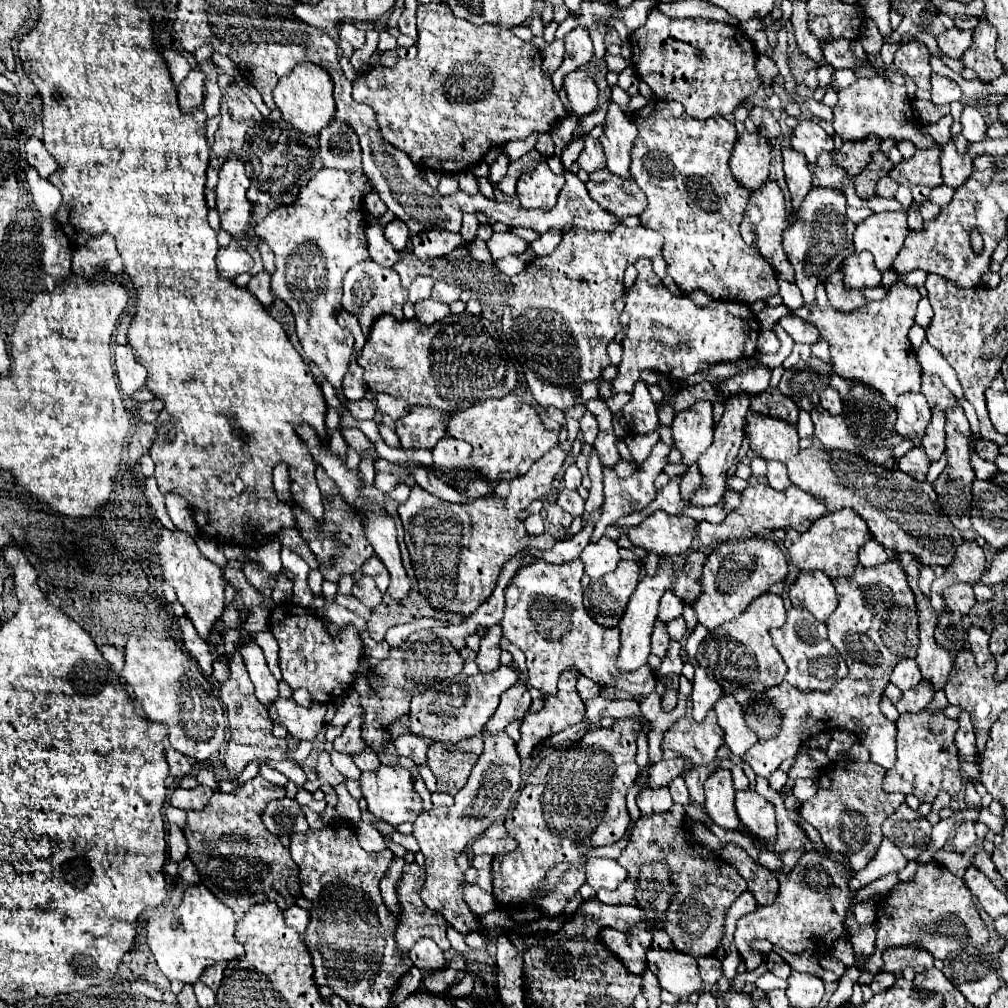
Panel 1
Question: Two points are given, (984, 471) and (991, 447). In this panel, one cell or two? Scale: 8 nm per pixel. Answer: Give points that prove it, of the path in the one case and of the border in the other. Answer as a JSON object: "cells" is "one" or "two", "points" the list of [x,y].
{"cells":"two","points":[[976,453],[978,456],[980,456],[980,458],[983,458],[988,462],[994,462]]}

